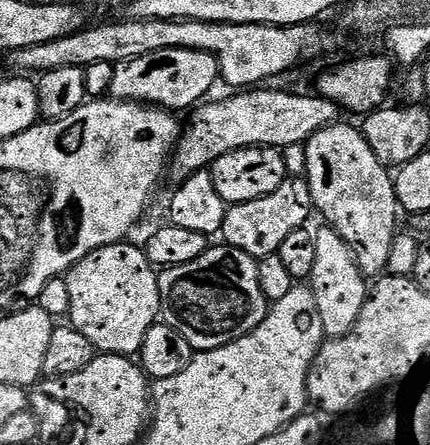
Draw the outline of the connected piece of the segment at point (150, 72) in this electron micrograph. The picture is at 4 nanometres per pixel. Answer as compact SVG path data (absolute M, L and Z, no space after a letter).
M167 48L150 52L147 56L135 56L135 60L130 62L116 63L109 94L118 102L140 102L170 112L182 112L181 110L188 111L202 100L208 99L209 89L218 85L218 82L217 58L213 54L187 48Z

